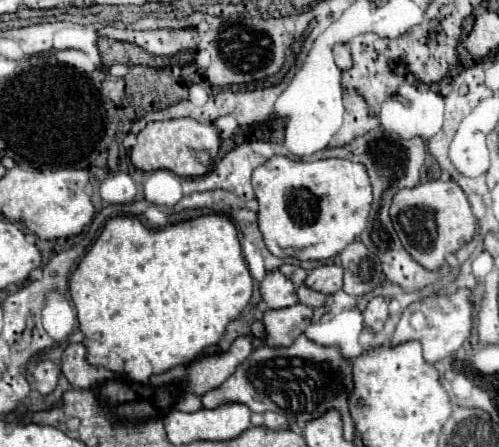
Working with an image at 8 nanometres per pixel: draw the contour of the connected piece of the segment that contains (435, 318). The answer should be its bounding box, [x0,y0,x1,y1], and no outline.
[392,288,472,362]

